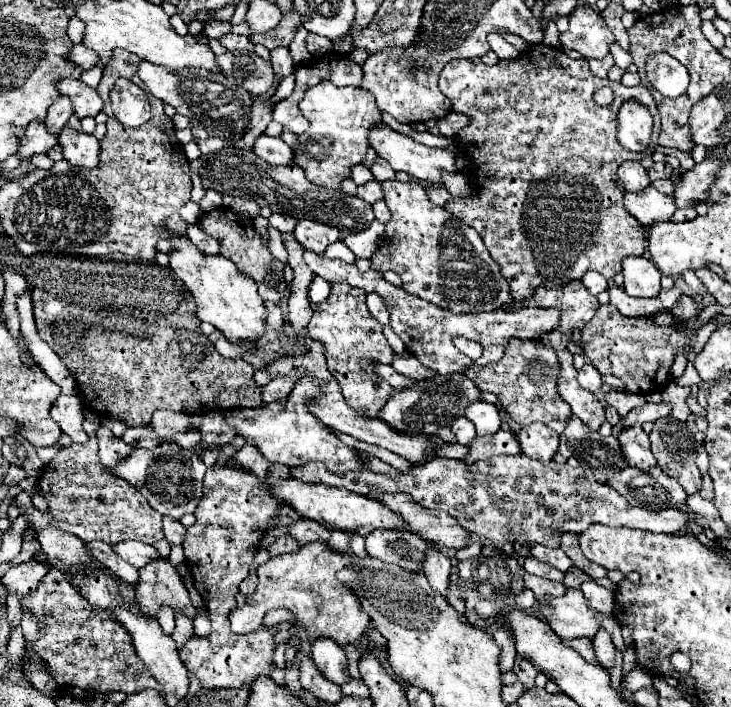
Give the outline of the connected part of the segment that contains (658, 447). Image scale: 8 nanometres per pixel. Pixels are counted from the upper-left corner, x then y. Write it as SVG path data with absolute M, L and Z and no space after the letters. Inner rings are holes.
M662 417L654 421L650 441L658 467L666 475L674 477L688 495L698 493L698 489L702 487L702 479L696 467L696 449L692 433L686 423Z

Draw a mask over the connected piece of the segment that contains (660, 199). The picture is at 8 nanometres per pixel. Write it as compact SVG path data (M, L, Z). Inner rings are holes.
M652 185L642 189L640 193L626 193L624 205L646 227L654 223L670 221L676 211L674 197L656 191Z

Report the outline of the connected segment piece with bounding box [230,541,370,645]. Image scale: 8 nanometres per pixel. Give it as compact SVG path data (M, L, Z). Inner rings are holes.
M308 543L298 553L272 557L268 563L258 567L258 587L252 597L246 597L246 605L230 613L234 633L252 633L262 627L262 617L268 609L284 607L294 613L296 621L306 627L310 641L318 637L330 637L338 645L348 645L362 639L362 633L368 629L368 613L360 609L360 601L348 585L336 579L336 571L348 569L352 565L350 553L336 553L328 543Z

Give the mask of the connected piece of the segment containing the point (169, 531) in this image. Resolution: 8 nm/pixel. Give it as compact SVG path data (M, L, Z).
M164 517L164 537L172 543L172 545L180 545L184 541L186 529L180 521L172 521L172 517Z

